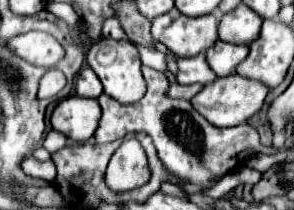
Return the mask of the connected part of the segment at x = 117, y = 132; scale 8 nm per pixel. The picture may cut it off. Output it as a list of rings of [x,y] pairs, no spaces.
[[[142,67],[142,75],[146,79],[148,91],[140,101],[124,105],[108,95],[98,97],[98,103],[102,107],[102,119],[94,133],[94,141],[98,145],[122,139],[124,135],[128,135],[128,131],[144,131],[152,137],[158,157],[168,173],[190,185],[202,187],[200,193],[214,187],[222,175],[238,165],[240,159],[248,159],[248,155],[256,153],[274,153],[272,147],[264,147],[260,143],[258,131],[248,123],[236,127],[214,127],[192,107],[190,101],[166,97],[168,79],[162,71]]]

